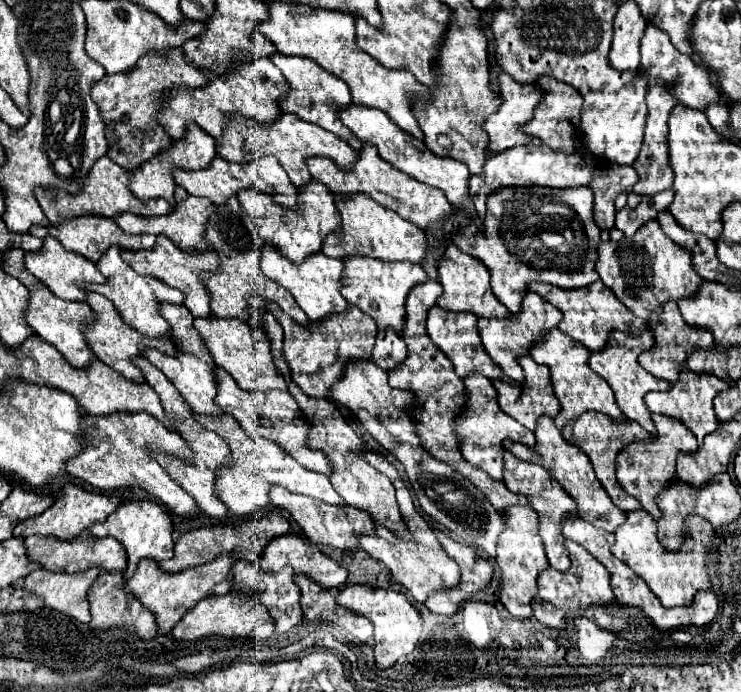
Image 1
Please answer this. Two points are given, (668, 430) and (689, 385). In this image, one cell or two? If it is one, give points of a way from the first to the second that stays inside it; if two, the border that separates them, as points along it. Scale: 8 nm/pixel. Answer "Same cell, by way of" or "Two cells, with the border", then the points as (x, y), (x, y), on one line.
Two cells, with the border (652, 414), (661, 414), (665, 417), (678, 419), (689, 429), (694, 438), (697, 438), (700, 446)

